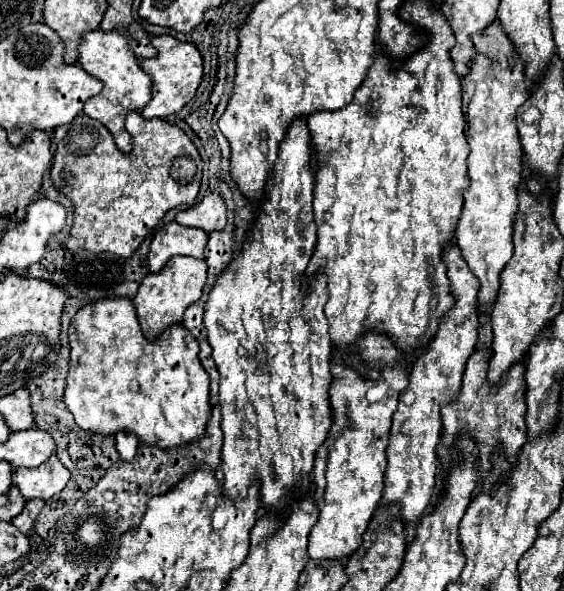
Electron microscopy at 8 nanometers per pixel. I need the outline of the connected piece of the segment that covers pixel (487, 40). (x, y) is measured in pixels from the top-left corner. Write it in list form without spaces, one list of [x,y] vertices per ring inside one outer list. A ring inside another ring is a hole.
[[[494,21],[482,35],[472,35],[478,55],[472,61],[472,71],[462,83],[462,91],[472,93],[468,105],[466,139],[470,145],[468,155],[468,177],[470,185],[464,189],[464,211],[456,227],[456,245],[462,251],[470,271],[480,281],[478,311],[488,315],[494,307],[500,273],[506,261],[514,253],[512,233],[514,219],[518,213],[518,185],[522,171],[522,149],[516,127],[516,109],[526,99],[524,63],[516,55],[512,41],[502,31],[500,23]]]

